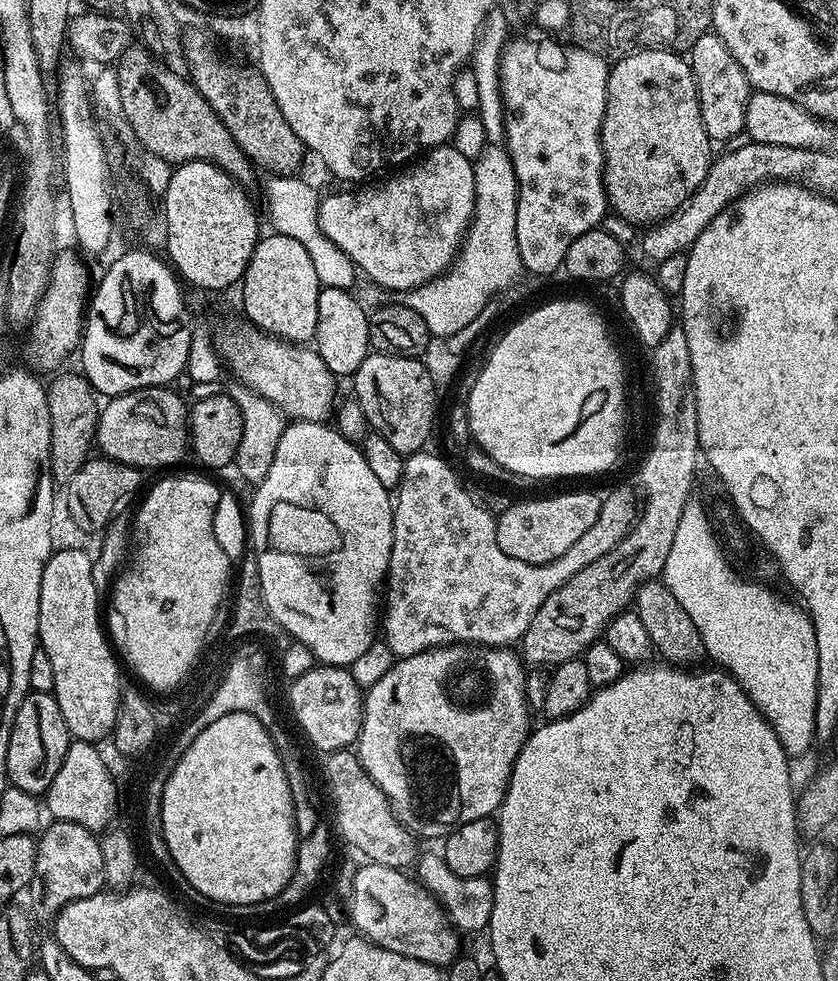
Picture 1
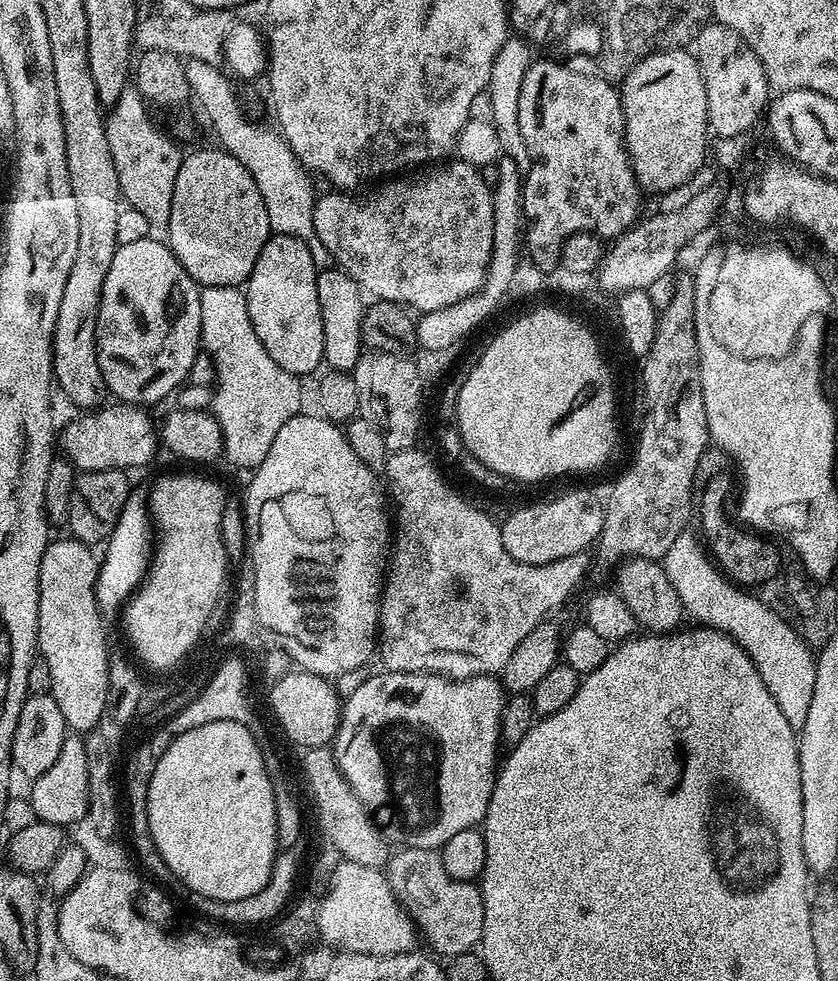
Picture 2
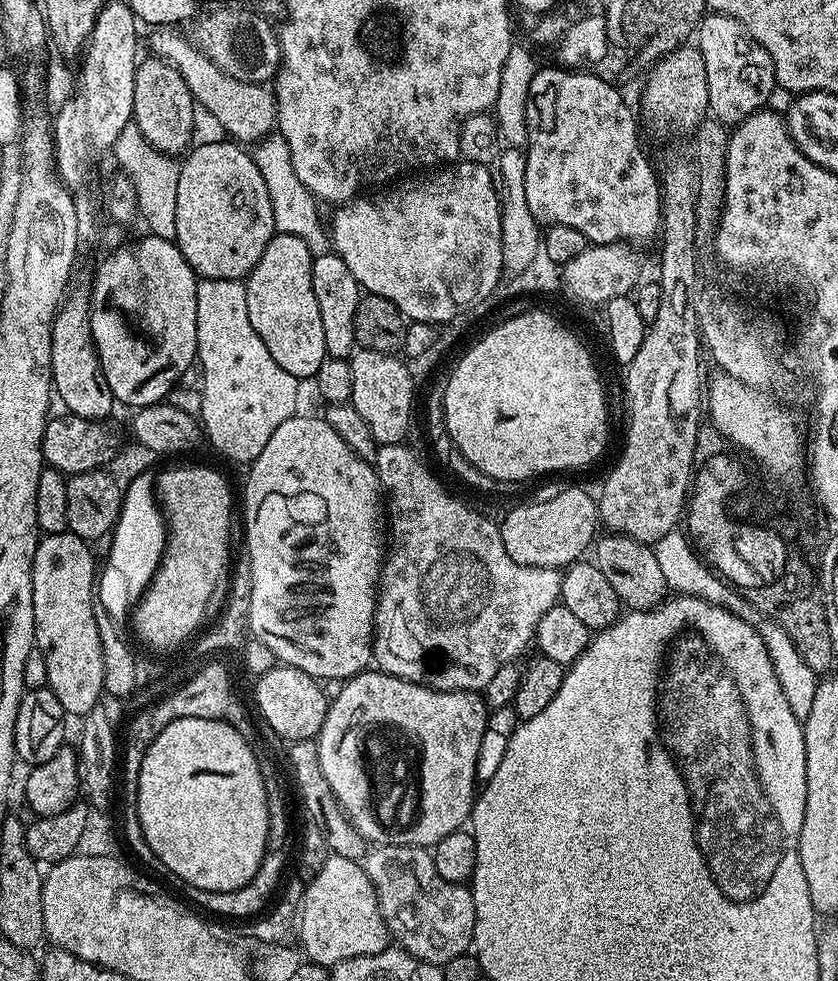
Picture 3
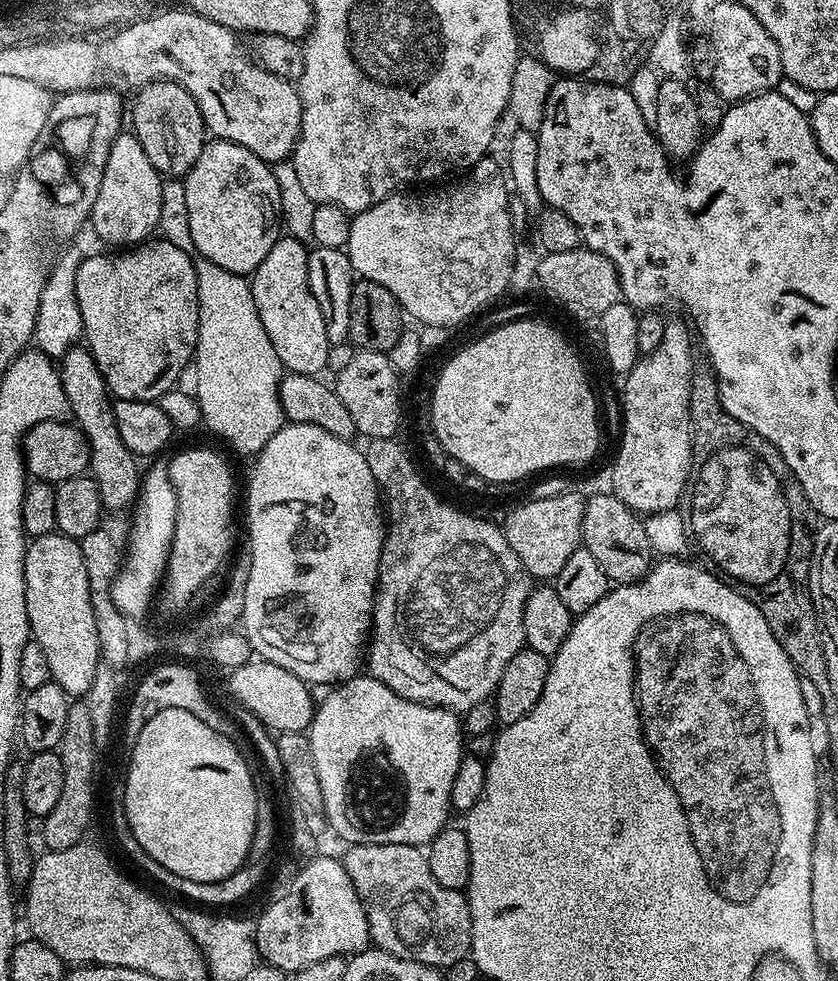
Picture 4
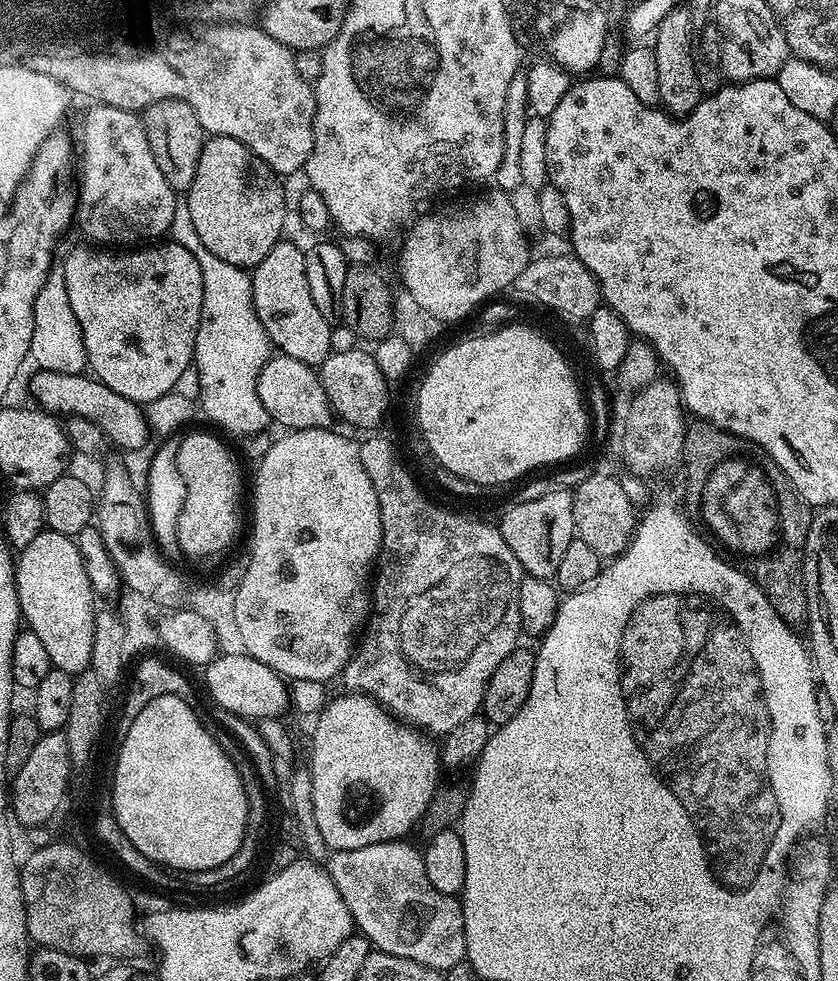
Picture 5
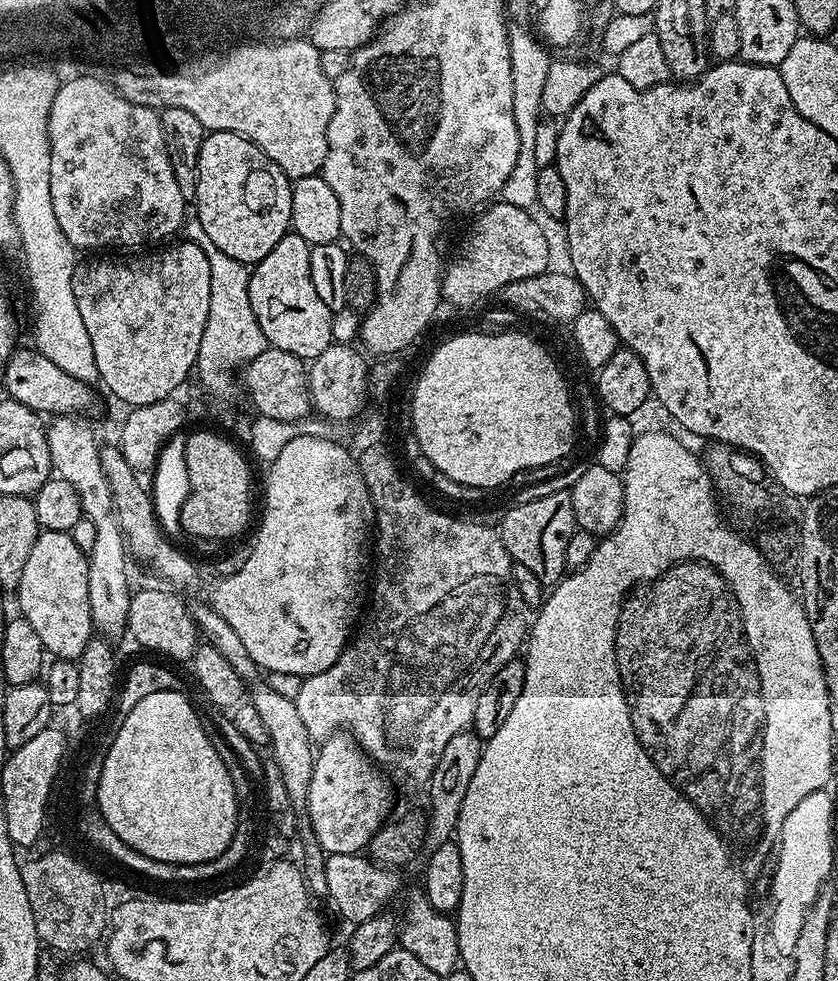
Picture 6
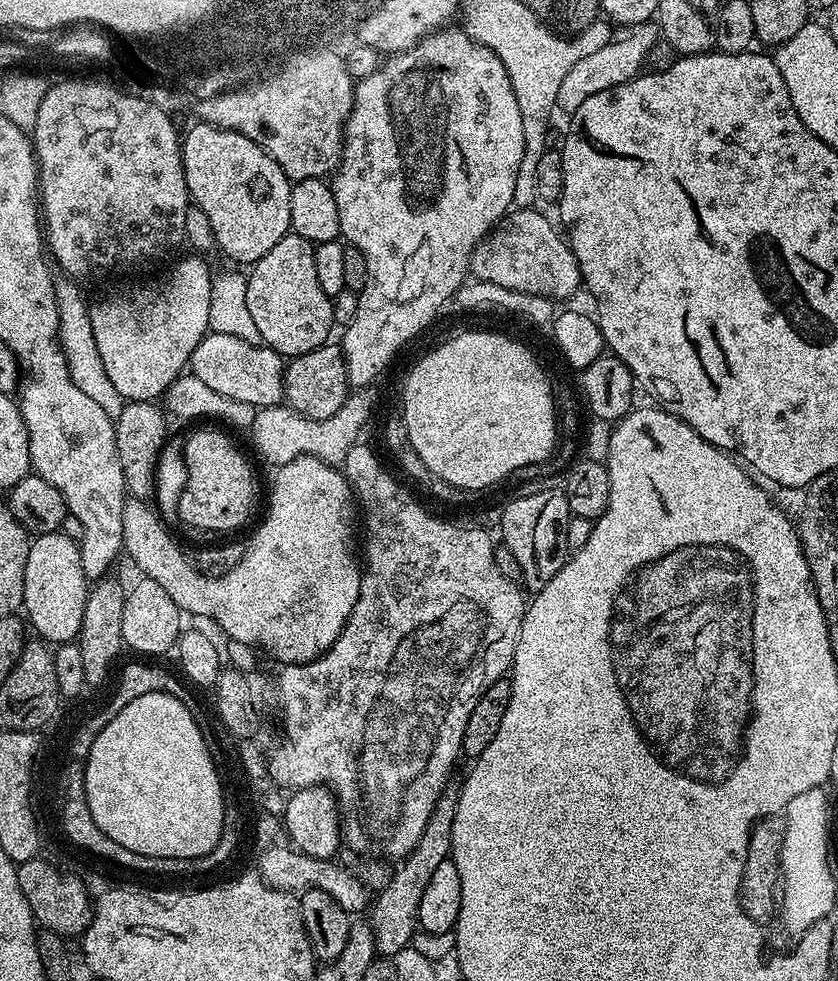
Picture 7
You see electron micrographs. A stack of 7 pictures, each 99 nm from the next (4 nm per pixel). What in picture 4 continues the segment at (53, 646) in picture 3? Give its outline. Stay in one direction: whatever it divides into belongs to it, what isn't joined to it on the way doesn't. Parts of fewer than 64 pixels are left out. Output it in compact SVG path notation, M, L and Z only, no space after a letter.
M59 531L51 532L48 536L35 537L27 545L24 553L24 577L26 578L26 614L28 615L30 636L35 644L42 646L46 659L50 662L51 683L62 686L62 690L70 698L84 698L90 690L90 682L94 682L94 674L97 668L101 667L102 657L98 646L98 626L94 626L94 610L90 607L90 582L86 582L86 565L82 562L82 550L79 543L70 536L60 535Z

